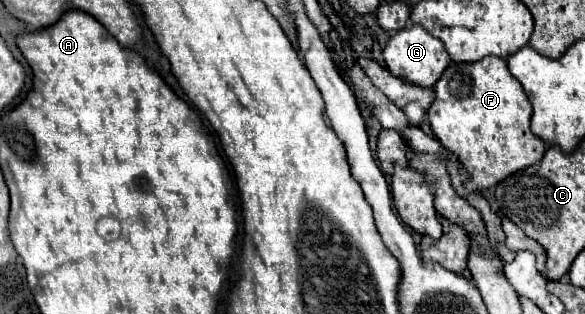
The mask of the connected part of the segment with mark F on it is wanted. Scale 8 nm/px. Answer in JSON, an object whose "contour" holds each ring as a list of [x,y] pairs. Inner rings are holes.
{"contour":[[[486,56],[470,64],[450,62],[434,92],[436,98],[428,108],[428,122],[440,144],[456,154],[460,164],[472,174],[472,190],[492,188],[544,156],[546,144],[530,130],[532,106],[506,68],[506,60]]]}

